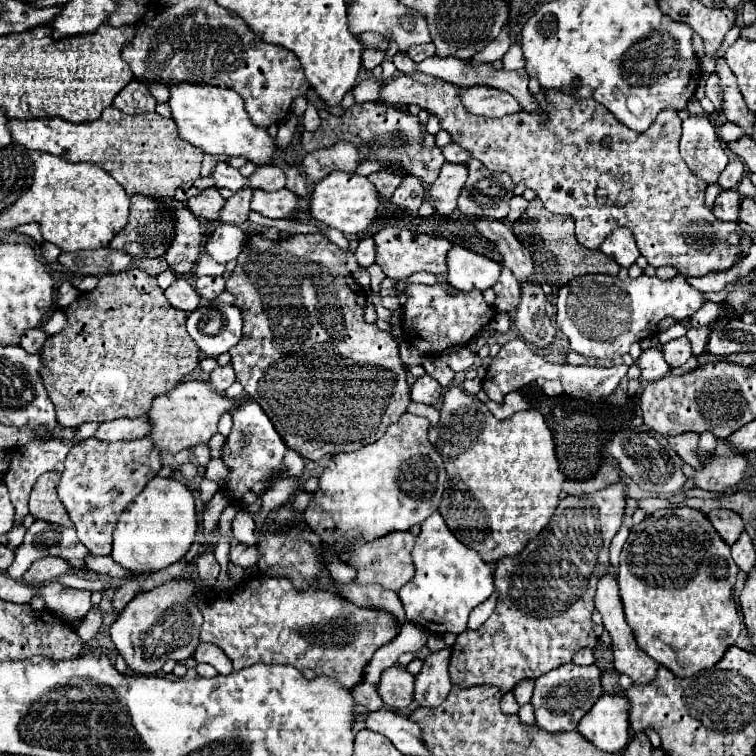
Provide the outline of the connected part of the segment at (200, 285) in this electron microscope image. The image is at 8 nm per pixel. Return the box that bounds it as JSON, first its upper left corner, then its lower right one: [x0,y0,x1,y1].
[195,277,225,301]

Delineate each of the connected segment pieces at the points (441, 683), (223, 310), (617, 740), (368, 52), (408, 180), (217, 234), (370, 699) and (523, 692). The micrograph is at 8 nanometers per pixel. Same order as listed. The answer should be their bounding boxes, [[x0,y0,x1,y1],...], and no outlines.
[[415,649,451,707],[187,305,243,355],[577,693,629,753],[363,49,385,69],[391,175,425,215],[201,225,247,263],[351,683,383,711],[513,679,535,705]]

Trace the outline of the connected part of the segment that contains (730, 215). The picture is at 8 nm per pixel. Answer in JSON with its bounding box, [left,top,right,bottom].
[713,191,741,221]

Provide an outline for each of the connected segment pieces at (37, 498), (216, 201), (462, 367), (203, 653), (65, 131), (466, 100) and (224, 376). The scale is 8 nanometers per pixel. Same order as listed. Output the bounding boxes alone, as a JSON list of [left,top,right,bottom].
[[29,473,73,527],[187,187,225,221],[443,347,477,373],[193,643,233,675],[9,107,203,197],[459,85,521,117],[209,365,235,393]]

